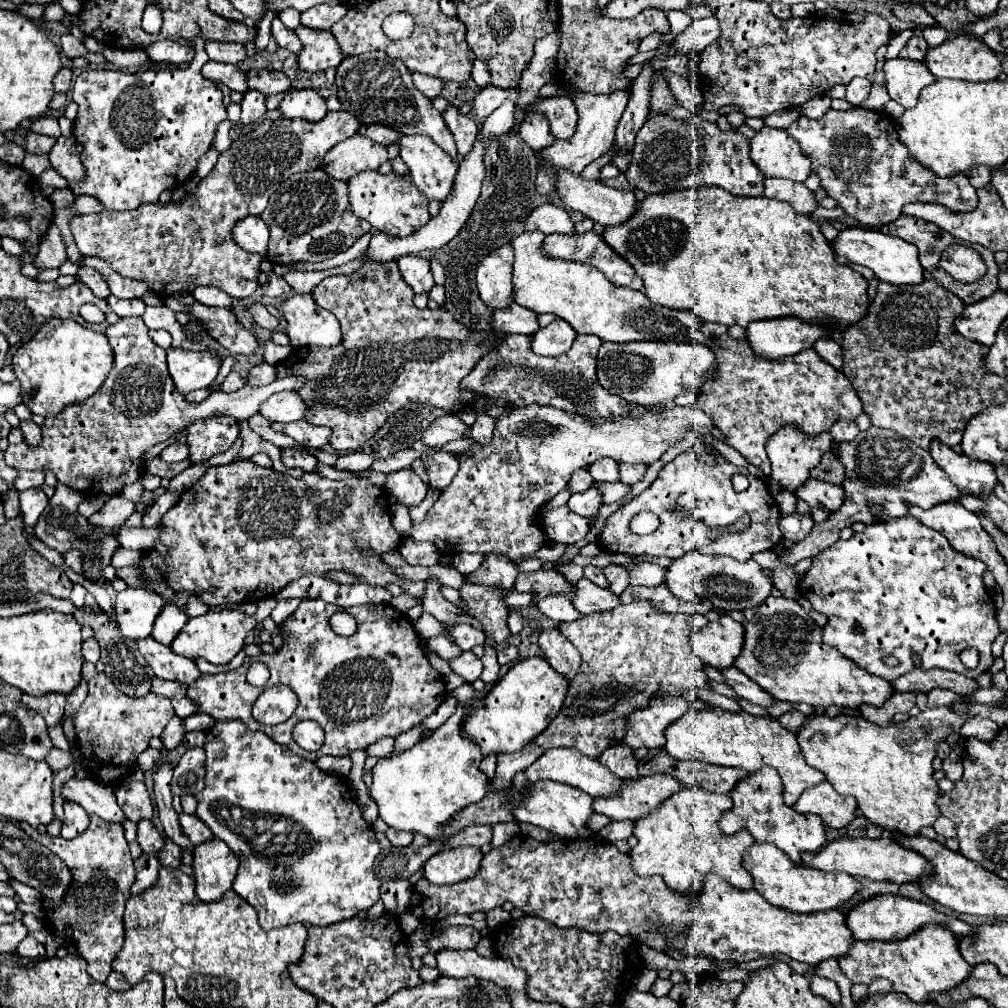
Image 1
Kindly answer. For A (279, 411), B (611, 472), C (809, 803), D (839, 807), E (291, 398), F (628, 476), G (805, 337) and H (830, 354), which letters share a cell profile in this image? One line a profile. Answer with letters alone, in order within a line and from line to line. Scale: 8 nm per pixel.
A E
B
C D
F
G
H

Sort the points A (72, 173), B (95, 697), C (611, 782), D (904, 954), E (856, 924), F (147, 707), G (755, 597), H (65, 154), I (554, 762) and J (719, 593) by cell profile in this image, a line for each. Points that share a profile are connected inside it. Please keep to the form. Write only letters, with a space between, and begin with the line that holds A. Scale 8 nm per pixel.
A H
B F
C I
D
E
G J

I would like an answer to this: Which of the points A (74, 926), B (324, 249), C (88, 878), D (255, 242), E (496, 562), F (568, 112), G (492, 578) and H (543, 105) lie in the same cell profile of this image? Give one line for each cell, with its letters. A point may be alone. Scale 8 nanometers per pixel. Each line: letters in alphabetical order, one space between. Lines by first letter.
A C
B
D
E G
F H

